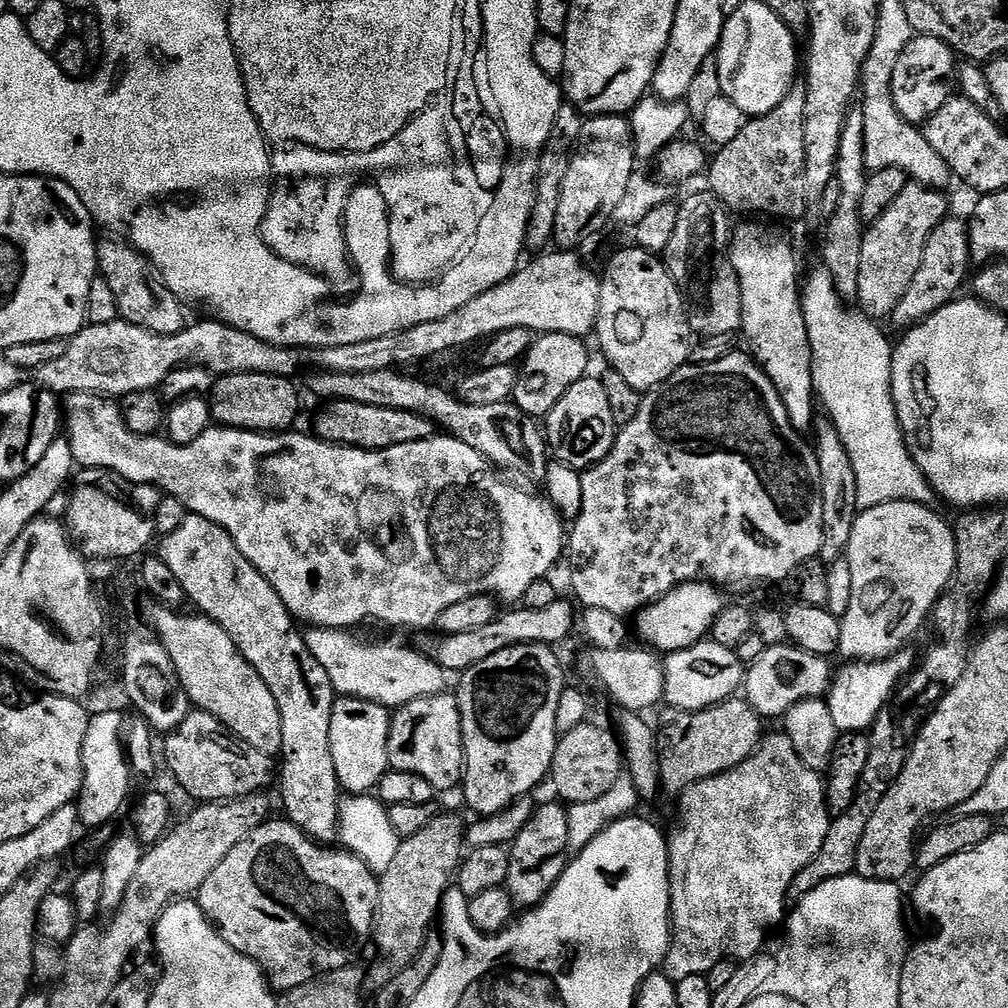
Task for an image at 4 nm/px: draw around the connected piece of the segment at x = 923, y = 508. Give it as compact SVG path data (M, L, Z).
M899 500L898 502L882 503L881 506L874 506L872 508L863 509L855 520L853 533L850 536L850 546L846 553L846 559L850 570L852 571L852 600L850 600L850 606L844 609L841 619L840 628L840 646L838 649L839 655L843 659L850 662L867 662L869 660L882 660L886 657L893 656L896 652L905 649L908 646L908 642L917 634L922 624L929 619L937 600L948 589L952 577L954 576L954 570L957 560L957 546L955 529L941 518L941 516L934 512L936 511L929 505L906 502L905 500Z

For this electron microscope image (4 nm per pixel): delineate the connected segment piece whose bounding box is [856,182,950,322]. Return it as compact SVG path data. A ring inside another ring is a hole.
M909 182L902 194L894 198L890 210L867 225L856 300L859 311L869 320L880 322L883 316L884 319L891 317L906 290L910 290L910 282L914 282L914 274L918 274L918 266L922 266L922 250L926 250L926 242L930 234L934 234L934 226L949 215L950 208L944 195L943 191Z

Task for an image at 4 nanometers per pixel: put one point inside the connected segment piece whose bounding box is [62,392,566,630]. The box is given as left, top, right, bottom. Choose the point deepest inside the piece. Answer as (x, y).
(344, 535)

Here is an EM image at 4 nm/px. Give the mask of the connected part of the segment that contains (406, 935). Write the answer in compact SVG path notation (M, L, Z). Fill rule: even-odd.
M441 814L426 826L426 830L418 830L418 834L406 836L401 839L398 846L398 854L392 859L390 866L384 873L378 876L380 881L380 897L376 907L376 925L372 927L372 940L374 948L376 944L376 957L372 960L372 965L366 968L366 984L372 990L379 990L390 982L390 978L402 974L410 962L422 950L424 941L428 939L433 931L432 923L437 923L440 916L440 905L444 902L444 895L450 890L451 882L457 875L462 863L462 857L466 852L466 820L460 816L447 816Z

